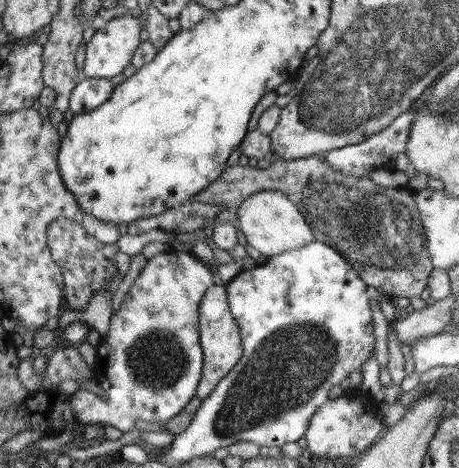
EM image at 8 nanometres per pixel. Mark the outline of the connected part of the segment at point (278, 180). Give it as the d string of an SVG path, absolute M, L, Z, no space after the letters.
M309 156L294 160L278 158L266 169L251 166L227 166L223 173L212 181L203 191L194 195L190 201L209 205L222 205L237 208L251 194L265 190L284 193L301 212L305 221L311 226L317 241L329 244L345 258L345 261L359 274L373 293L383 293L390 297L419 297L426 288L427 278L433 271L427 238L423 227L415 192L408 187L383 187L365 176L362 178L348 176L334 170L322 156Z

